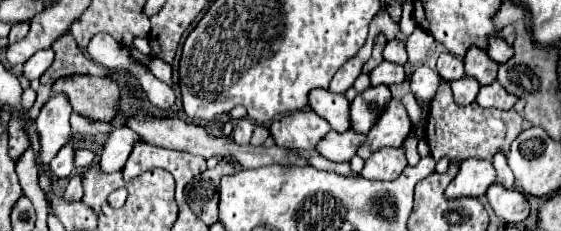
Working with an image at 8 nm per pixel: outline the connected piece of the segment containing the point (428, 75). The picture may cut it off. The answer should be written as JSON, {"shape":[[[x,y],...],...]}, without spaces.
{"shape":[[[418,66],[416,70],[414,70],[414,74],[412,74],[412,80],[410,80],[410,86],[412,86],[412,94],[418,98],[418,100],[422,100],[422,102],[430,102],[432,100],[432,96],[434,96],[434,92],[438,90],[438,84],[442,82],[442,78],[434,72],[434,70],[430,70],[428,66]]]}

